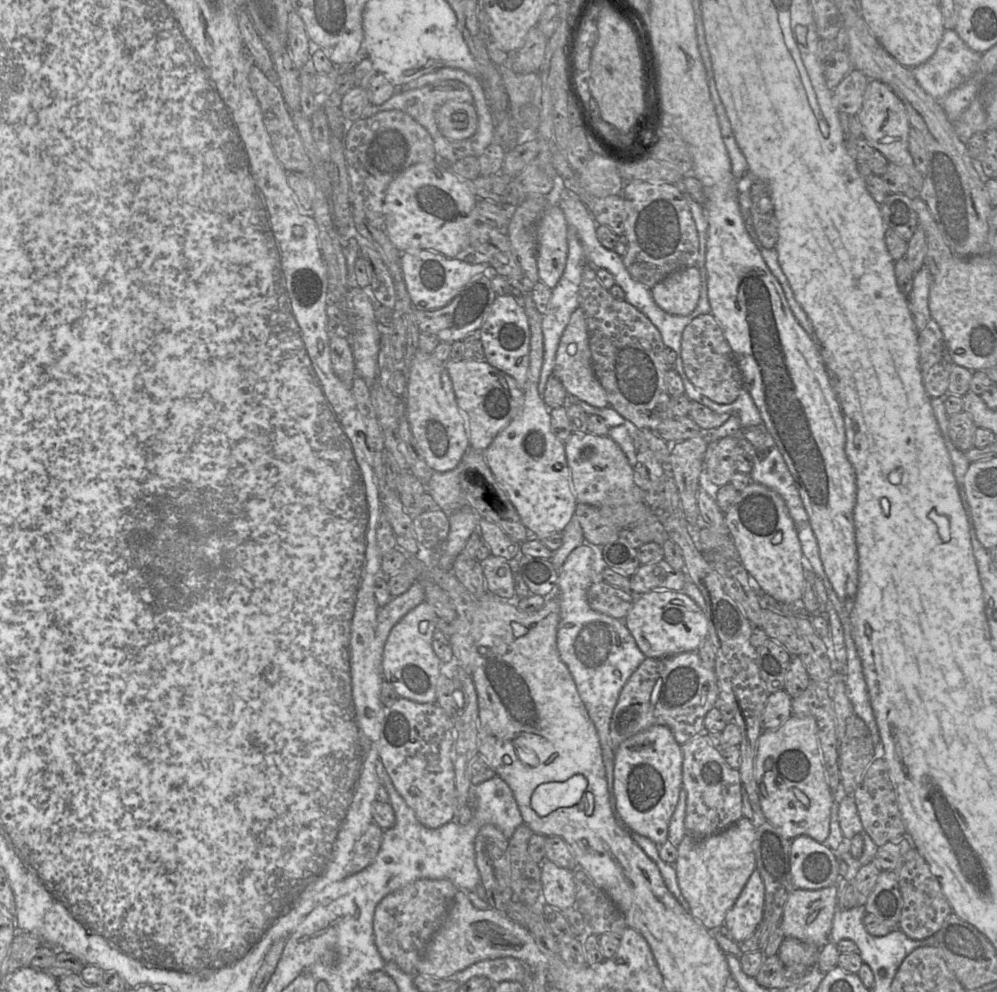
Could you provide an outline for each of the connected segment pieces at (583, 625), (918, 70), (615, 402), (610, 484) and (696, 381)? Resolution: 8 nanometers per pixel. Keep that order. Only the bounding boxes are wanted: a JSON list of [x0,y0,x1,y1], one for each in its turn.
[[557,545,646,800],[912,30,981,100],[579,263,675,430],[565,432,643,507],[681,313,743,404]]

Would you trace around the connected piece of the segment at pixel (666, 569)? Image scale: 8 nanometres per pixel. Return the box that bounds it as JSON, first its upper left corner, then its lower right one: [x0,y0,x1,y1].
[630,559,687,596]

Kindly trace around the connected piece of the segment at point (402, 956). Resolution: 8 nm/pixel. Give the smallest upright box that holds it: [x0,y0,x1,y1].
[373,879,457,974]

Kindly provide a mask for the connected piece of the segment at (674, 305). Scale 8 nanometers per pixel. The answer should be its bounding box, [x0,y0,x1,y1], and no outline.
[651,266,701,316]

